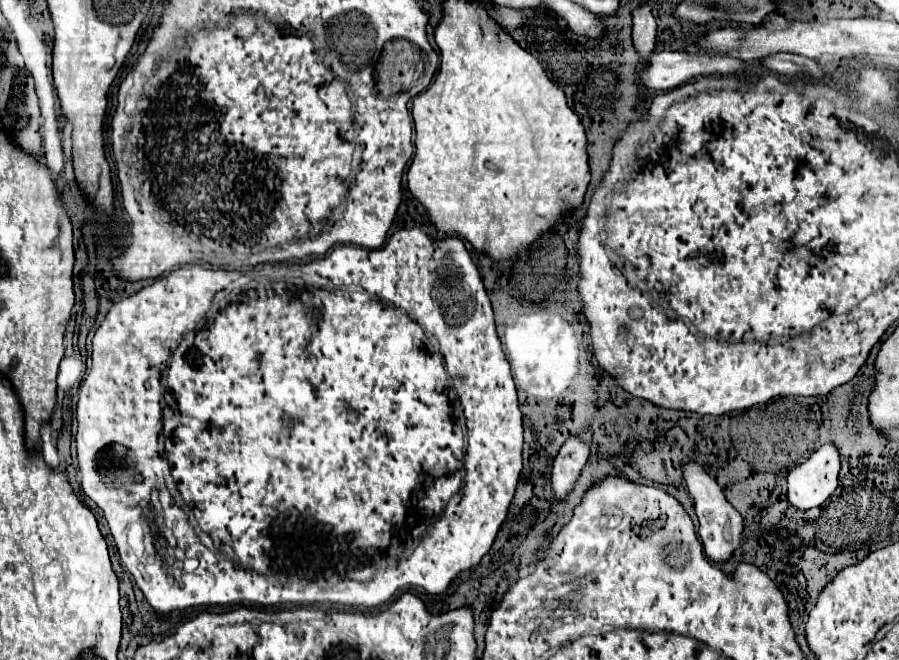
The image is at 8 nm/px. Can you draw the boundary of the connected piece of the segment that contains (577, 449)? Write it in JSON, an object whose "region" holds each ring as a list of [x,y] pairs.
{"region":[[[572,436],[568,442],[560,448],[558,456],[552,464],[552,490],[554,500],[562,502],[574,488],[578,476],[582,474],[586,462],[588,462],[588,444],[582,442],[582,436]]]}

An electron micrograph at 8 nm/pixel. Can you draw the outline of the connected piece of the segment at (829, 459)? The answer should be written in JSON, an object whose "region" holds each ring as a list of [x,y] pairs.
{"region":[[[822,446],[788,474],[788,504],[802,512],[822,506],[838,488],[838,472],[840,456],[836,446]]]}

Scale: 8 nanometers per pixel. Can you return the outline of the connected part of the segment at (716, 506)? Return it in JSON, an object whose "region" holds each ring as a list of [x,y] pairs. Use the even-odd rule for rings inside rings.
{"region":[[[688,462],[684,466],[684,476],[686,476],[686,486],[690,496],[694,498],[694,508],[696,508],[696,516],[700,522],[698,528],[698,536],[704,544],[704,552],[708,554],[710,560],[722,564],[728,558],[732,558],[734,550],[740,546],[740,538],[742,538],[742,530],[744,530],[744,518],[740,516],[738,510],[734,510],[730,506],[730,502],[724,498],[720,486],[716,484],[714,478],[710,478],[700,464],[696,462]]]}

